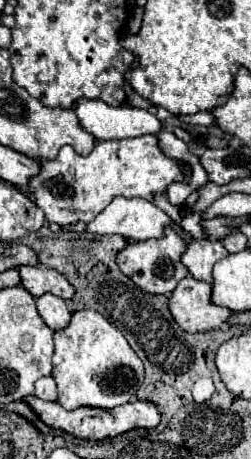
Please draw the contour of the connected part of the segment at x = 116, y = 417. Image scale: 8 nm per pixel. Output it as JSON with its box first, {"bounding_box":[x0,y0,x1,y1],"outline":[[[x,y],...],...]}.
{"bounding_box":[25,395,161,439],"outline":[[[27,395],[25,401],[29,403],[29,407],[41,417],[41,421],[45,421],[49,427],[53,429],[61,429],[65,433],[71,433],[75,437],[81,437],[81,439],[109,439],[109,437],[117,437],[125,431],[131,431],[135,427],[145,427],[145,429],[153,429],[161,423],[161,413],[157,411],[157,405],[151,403],[151,401],[133,401],[133,403],[125,403],[125,405],[119,405],[119,407],[113,407],[113,409],[97,409],[97,407],[77,407],[73,411],[67,411],[63,409],[57,401],[55,403],[49,403],[49,401],[43,401],[35,395]]]}

